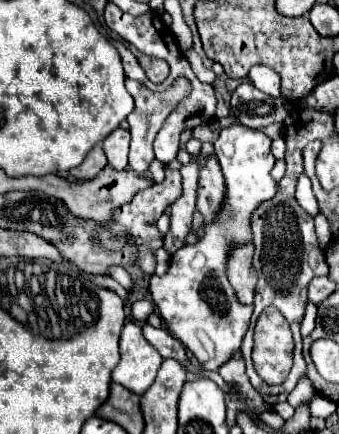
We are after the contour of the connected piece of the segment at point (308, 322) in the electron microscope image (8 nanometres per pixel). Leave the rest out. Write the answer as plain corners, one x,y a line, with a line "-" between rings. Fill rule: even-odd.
307,304
307,310
305,310
305,318
301,322
301,336
309,336
315,328
315,316
317,316
317,306
315,304

